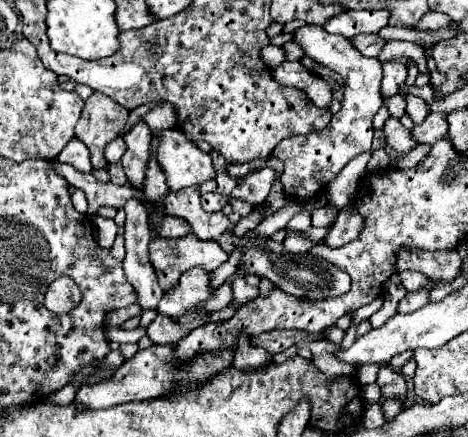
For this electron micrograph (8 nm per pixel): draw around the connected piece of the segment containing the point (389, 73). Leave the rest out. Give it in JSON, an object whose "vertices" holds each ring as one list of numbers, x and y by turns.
{"vertices":[[389,60,383,64,383,84,381,92,383,96,393,96,399,92,399,84,403,84,407,78,407,66,401,60]]}

